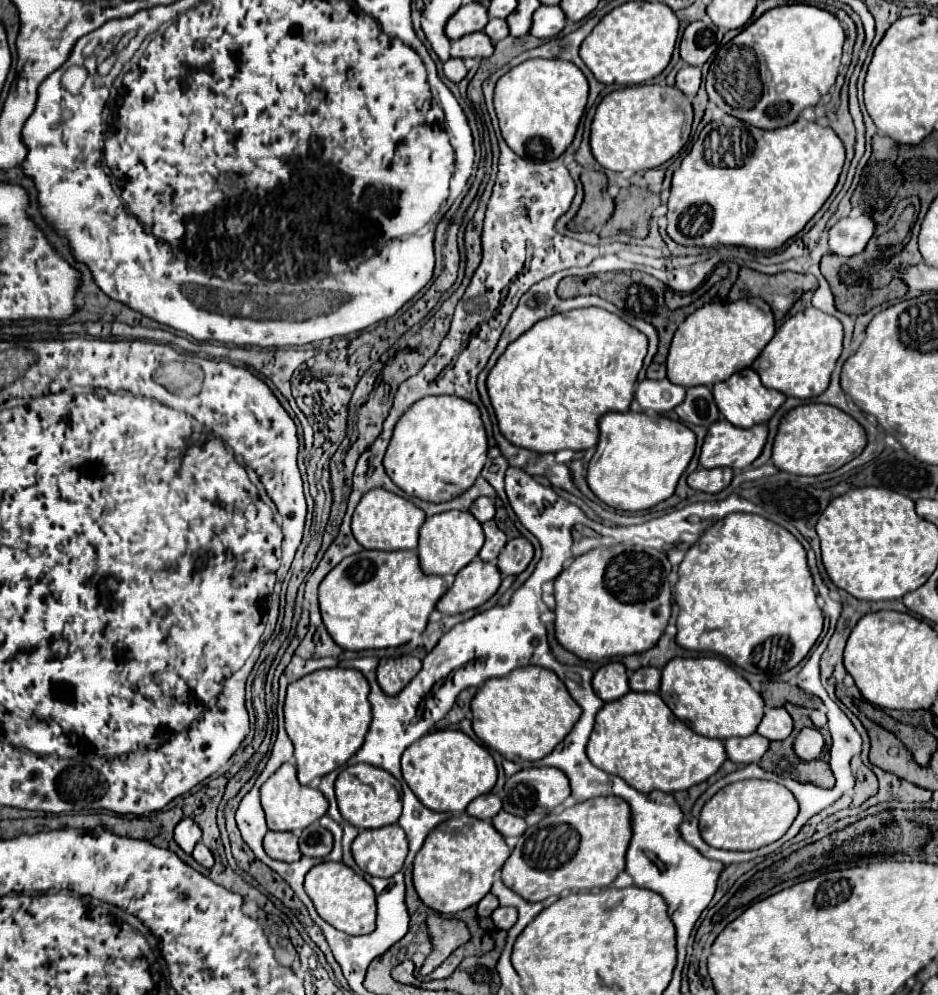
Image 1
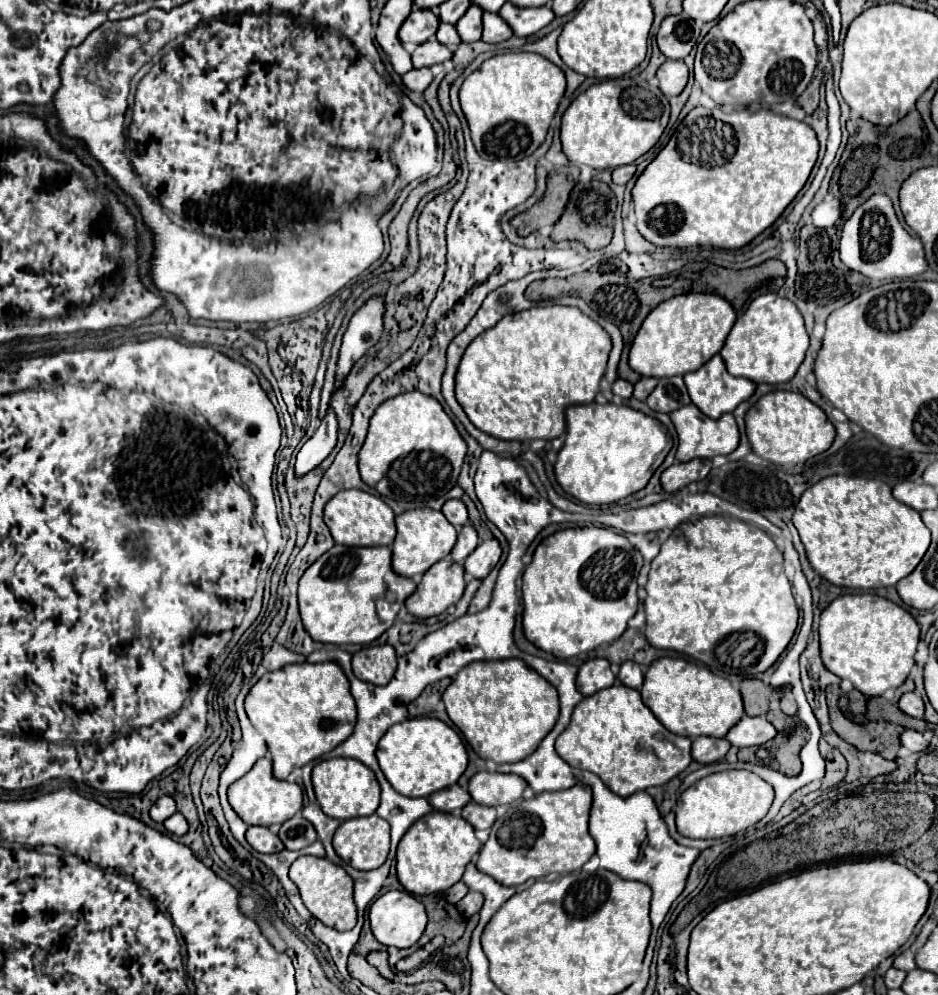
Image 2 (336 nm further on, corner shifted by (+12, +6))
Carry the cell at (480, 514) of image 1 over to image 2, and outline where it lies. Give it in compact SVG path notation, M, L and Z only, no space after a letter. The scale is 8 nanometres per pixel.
M447 500L443 504L443 514L455 528L461 528L467 522L467 508L461 500Z

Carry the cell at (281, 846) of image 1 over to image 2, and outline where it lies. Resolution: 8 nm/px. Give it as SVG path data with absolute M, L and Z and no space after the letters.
M249 826L247 830L247 842L251 844L253 850L263 852L263 854L273 854L273 852L281 852L285 846L279 840L277 834L273 834L269 828L265 826Z

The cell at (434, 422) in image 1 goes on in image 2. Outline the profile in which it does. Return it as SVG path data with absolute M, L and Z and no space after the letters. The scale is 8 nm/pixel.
M413 390L413 392L405 392L385 400L375 410L365 444L359 450L357 466L359 466L361 480L373 490L377 490L381 496L389 500L399 500L399 502L425 502L429 498L445 496L457 484L465 454L467 454L467 444L457 432L451 418L441 408L441 404L435 402L431 396L425 396Z

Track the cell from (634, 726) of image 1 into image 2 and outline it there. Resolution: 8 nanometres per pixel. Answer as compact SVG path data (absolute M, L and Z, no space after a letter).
M613 684L583 698L571 714L569 726L555 742L557 754L571 764L597 774L617 796L661 786L683 772L691 762L691 740L671 734L641 702L641 694L629 686Z

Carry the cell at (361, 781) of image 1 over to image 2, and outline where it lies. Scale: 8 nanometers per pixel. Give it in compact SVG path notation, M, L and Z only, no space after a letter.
M353 758L321 760L311 772L311 782L313 782L315 798L321 810L331 818L347 820L347 818L357 818L357 816L369 816L379 806L379 782L375 774L365 764Z

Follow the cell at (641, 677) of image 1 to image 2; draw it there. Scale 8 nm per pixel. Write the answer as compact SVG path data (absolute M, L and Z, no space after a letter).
M623 662L621 664L621 670L617 674L617 680L623 686L629 686L629 688L639 690L641 684L643 684L643 672L641 672L639 664L635 664L635 662Z

